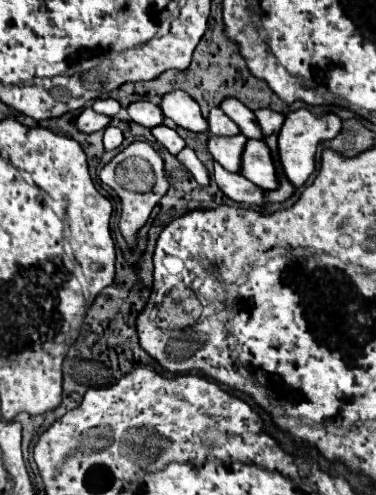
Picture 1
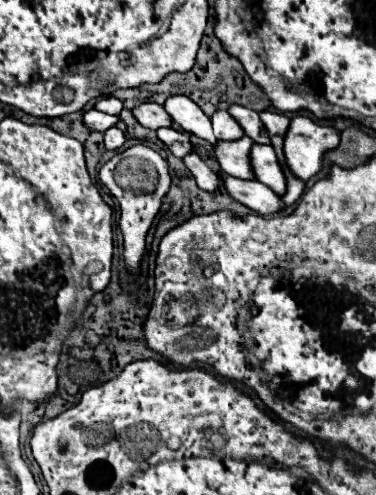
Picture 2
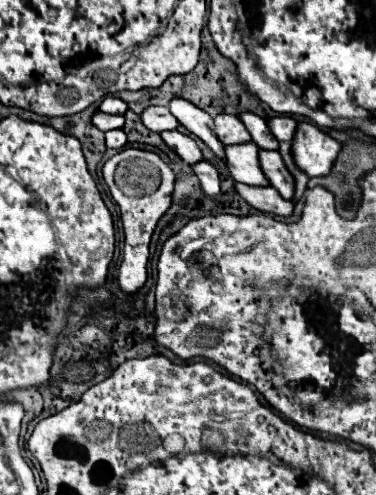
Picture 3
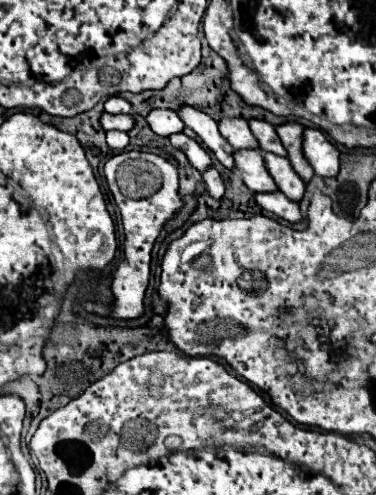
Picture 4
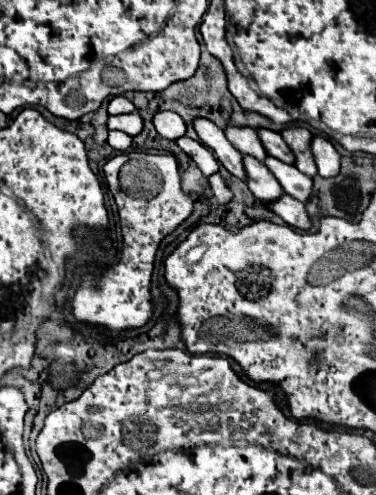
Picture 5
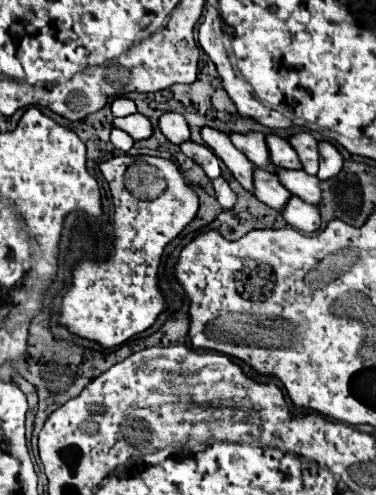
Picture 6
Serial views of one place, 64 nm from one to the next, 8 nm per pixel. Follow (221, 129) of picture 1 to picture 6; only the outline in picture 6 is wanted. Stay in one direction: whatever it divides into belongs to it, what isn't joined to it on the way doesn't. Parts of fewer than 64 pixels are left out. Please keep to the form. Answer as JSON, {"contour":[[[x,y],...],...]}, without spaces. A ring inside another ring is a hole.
{"contour":[[[260,132],[250,134],[232,134],[232,144],[242,150],[250,162],[254,162],[258,168],[266,168],[270,164],[270,152],[266,146],[266,136]]]}

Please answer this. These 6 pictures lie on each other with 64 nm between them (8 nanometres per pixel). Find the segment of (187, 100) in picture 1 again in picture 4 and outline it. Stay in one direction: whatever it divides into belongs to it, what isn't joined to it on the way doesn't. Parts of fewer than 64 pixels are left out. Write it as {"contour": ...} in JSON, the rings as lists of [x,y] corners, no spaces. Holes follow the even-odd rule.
{"contour":[[[182,106],[178,110],[178,114],[180,114],[182,122],[186,126],[190,126],[200,136],[204,146],[216,154],[216,158],[220,160],[222,166],[226,166],[228,170],[236,168],[234,166],[234,152],[236,150],[220,136],[216,120],[212,120],[208,114],[204,114],[204,112],[196,110],[196,108],[190,108],[190,106]]]}

